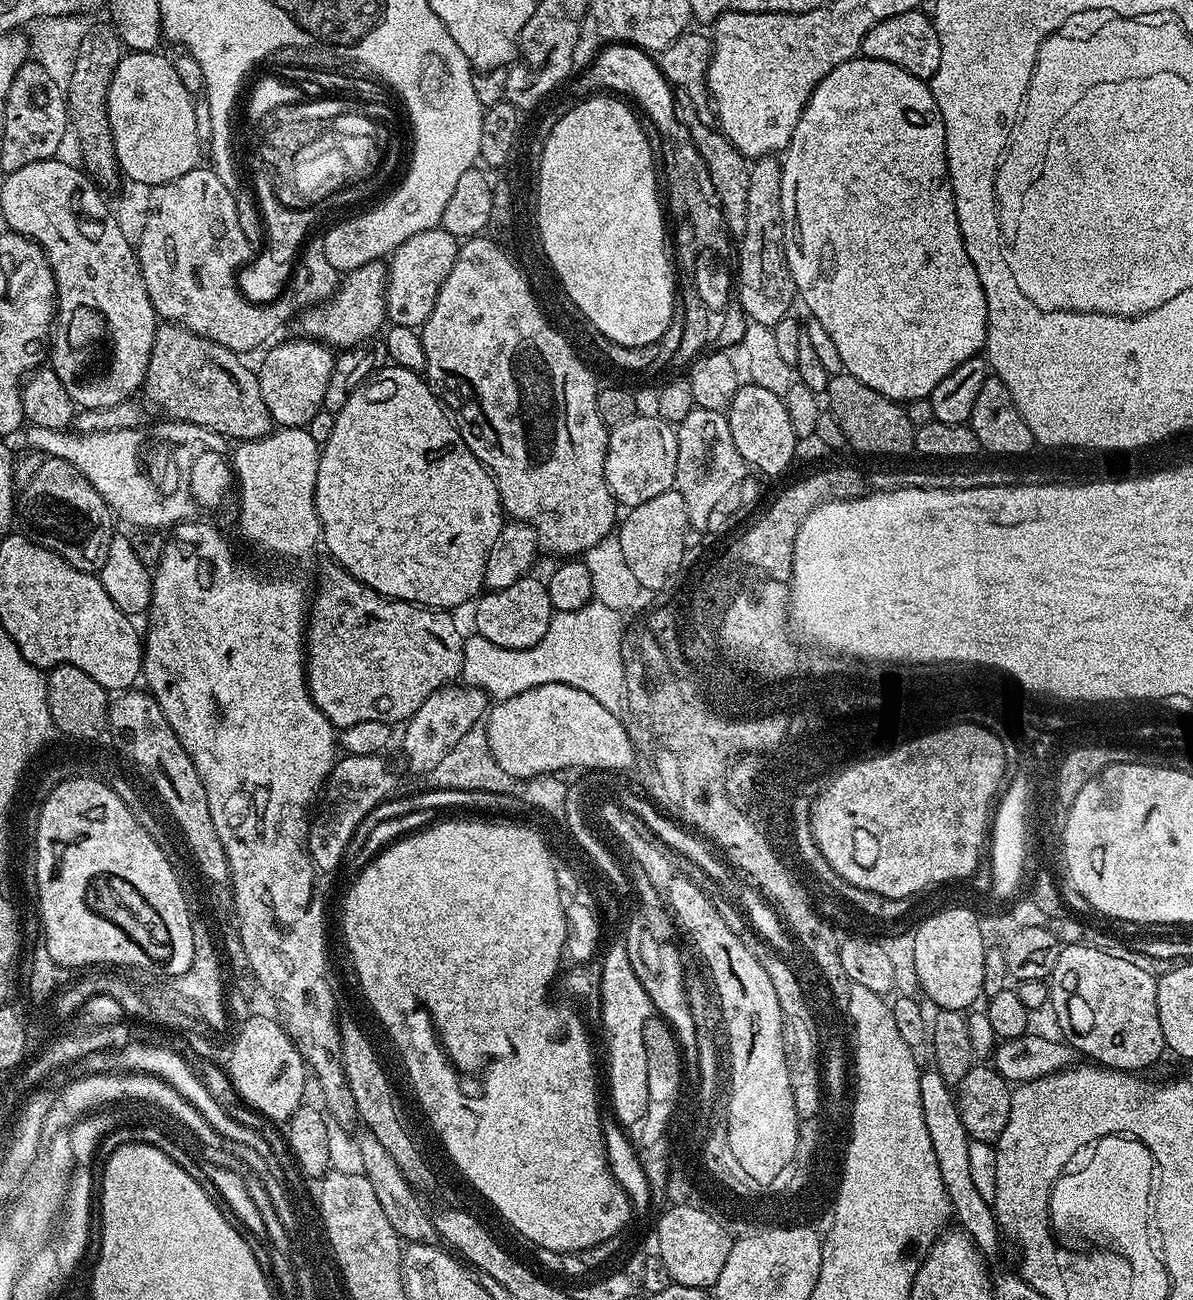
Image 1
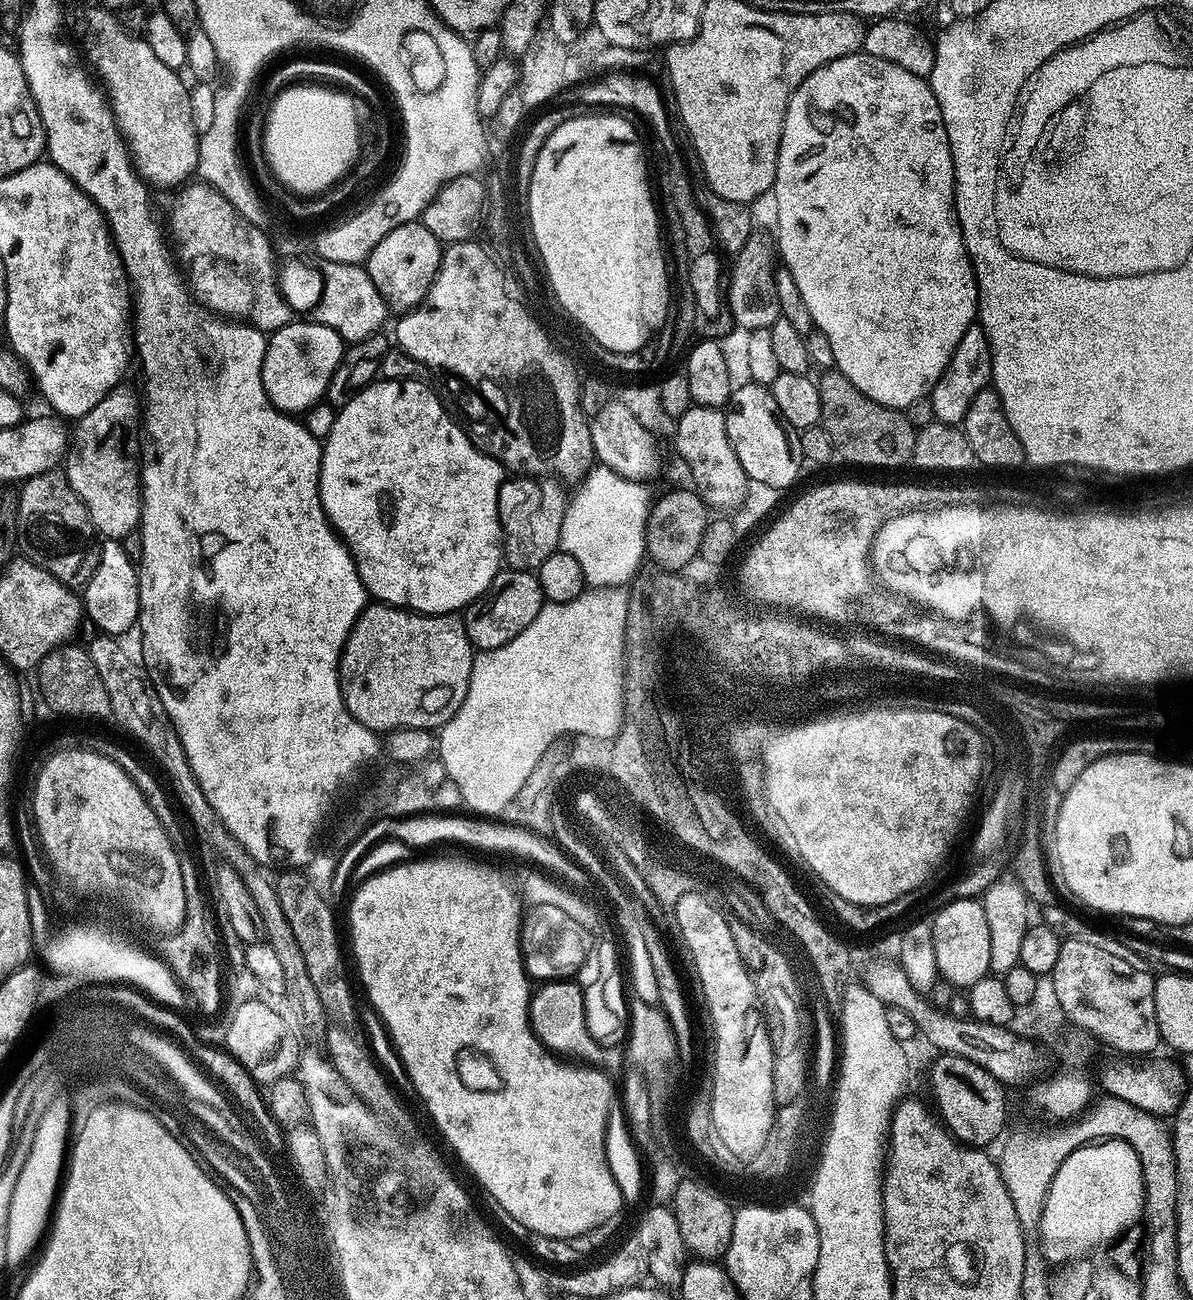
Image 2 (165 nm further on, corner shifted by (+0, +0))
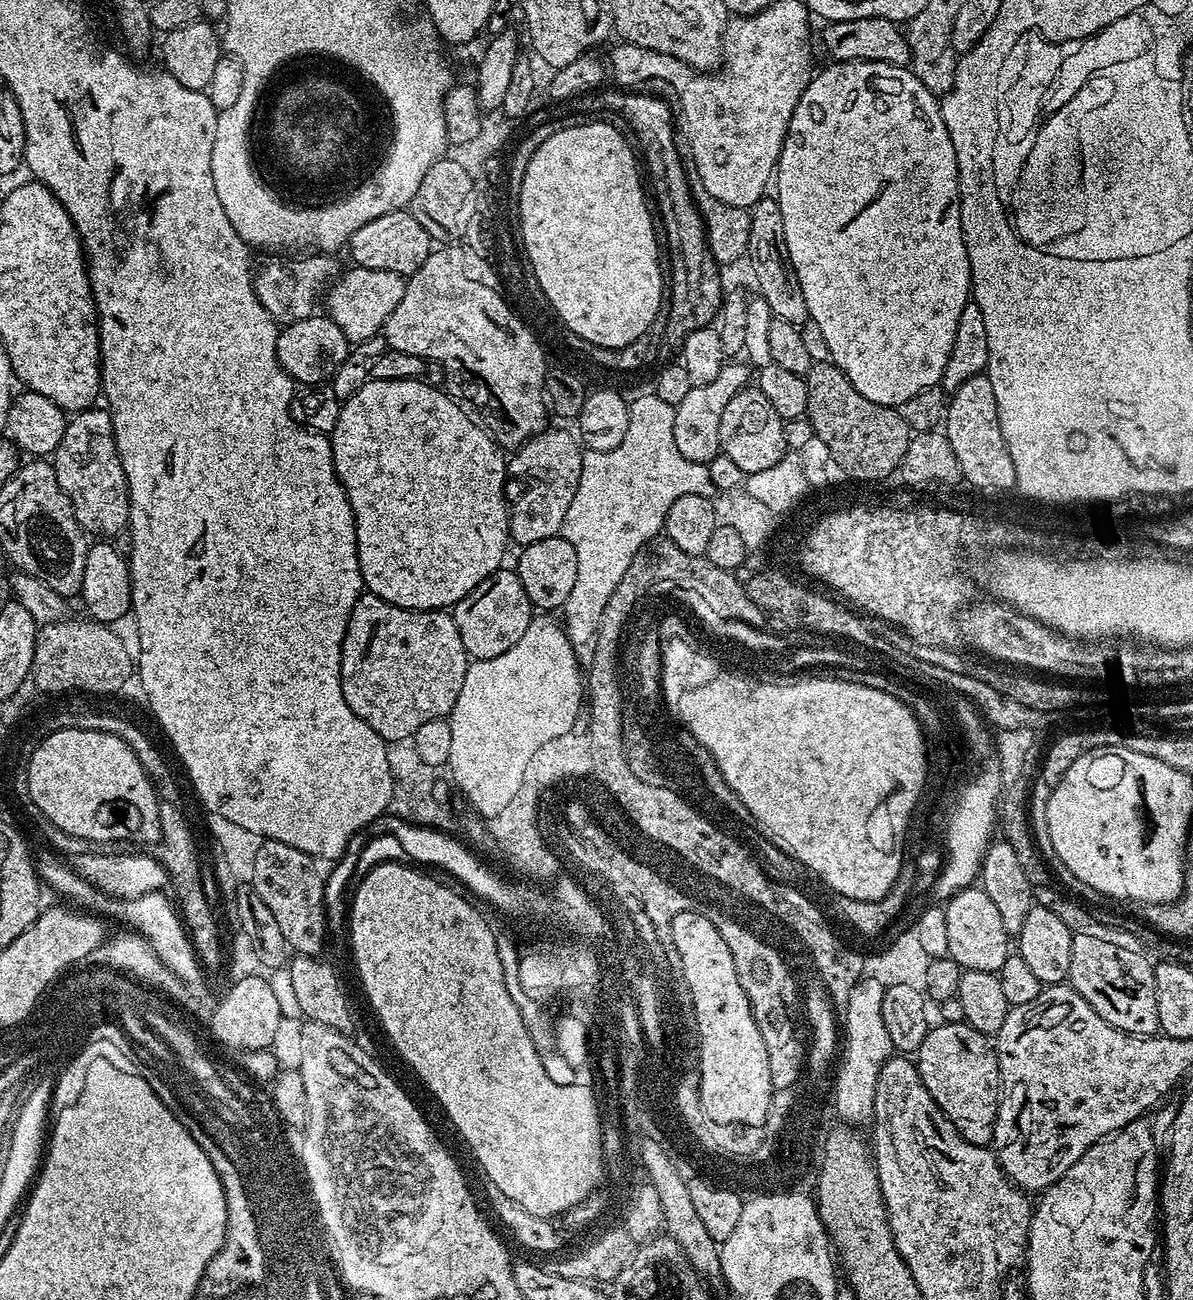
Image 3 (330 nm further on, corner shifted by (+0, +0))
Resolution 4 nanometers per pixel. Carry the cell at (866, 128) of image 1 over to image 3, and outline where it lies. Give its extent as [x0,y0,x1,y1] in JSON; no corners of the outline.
[774,60,972,406]

